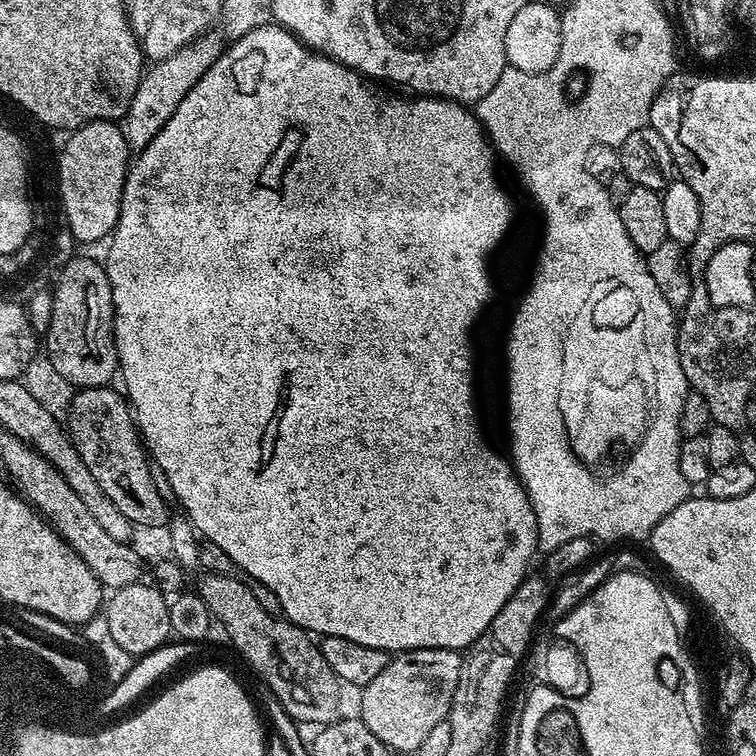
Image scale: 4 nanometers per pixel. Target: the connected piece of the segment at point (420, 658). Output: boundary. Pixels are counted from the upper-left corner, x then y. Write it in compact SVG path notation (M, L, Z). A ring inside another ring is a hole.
M416 648L413 652L393 655L386 670L382 670L382 674L378 674L378 678L374 678L374 682L370 682L359 693L358 719L366 726L366 730L370 730L370 734L374 734L374 738L378 738L378 742L393 748L398 754L414 754L430 734L430 729L448 719L454 690L458 690L461 659L461 653L451 648Z

